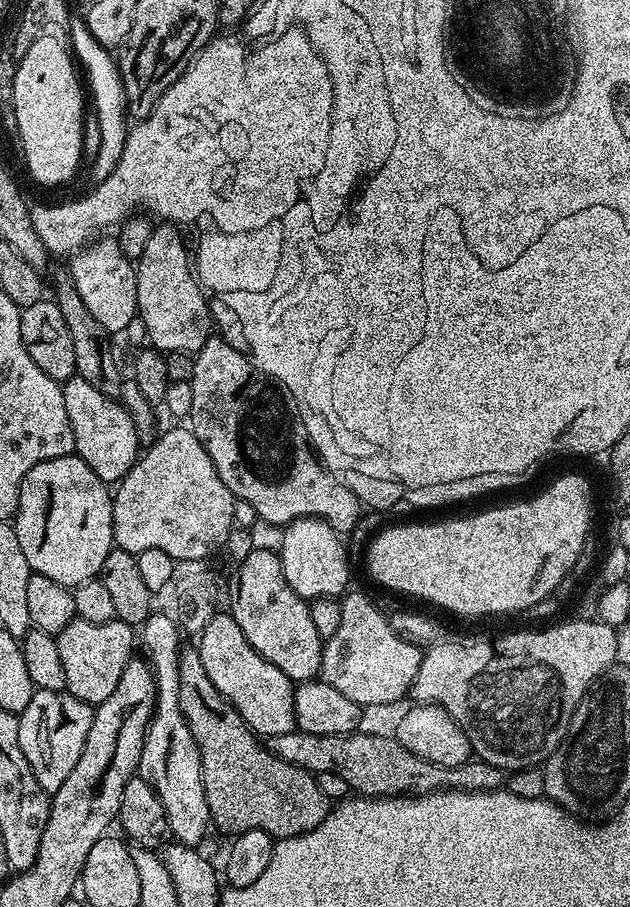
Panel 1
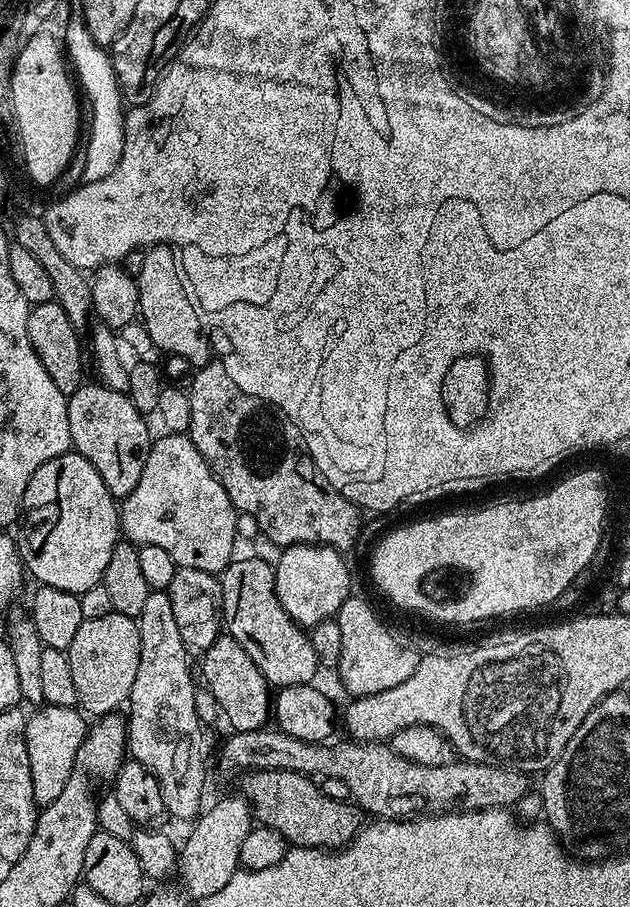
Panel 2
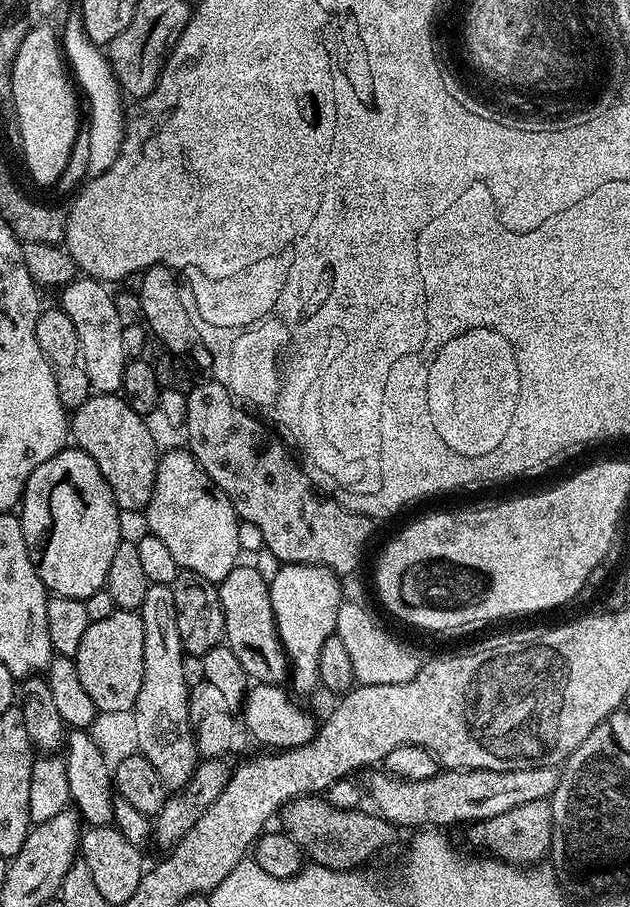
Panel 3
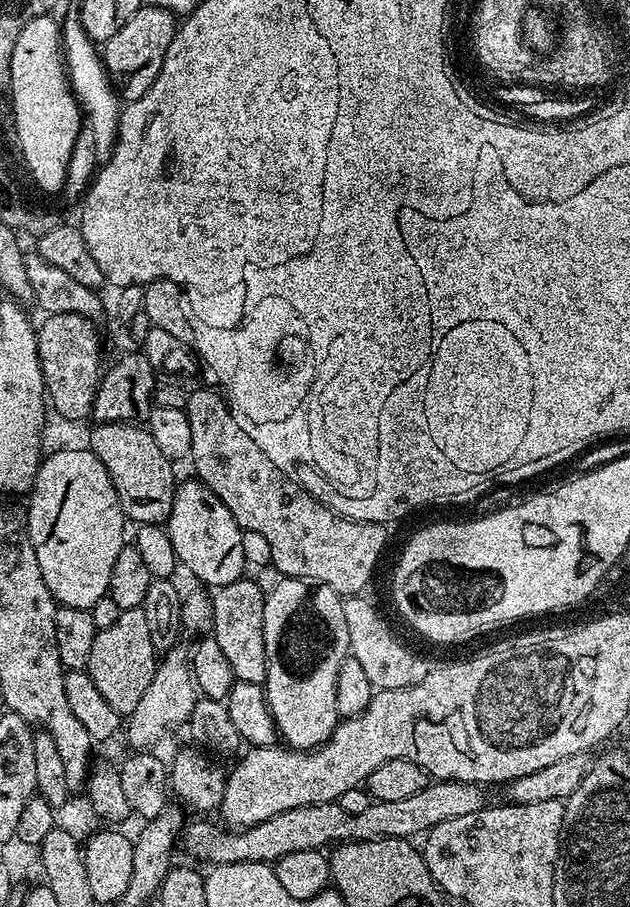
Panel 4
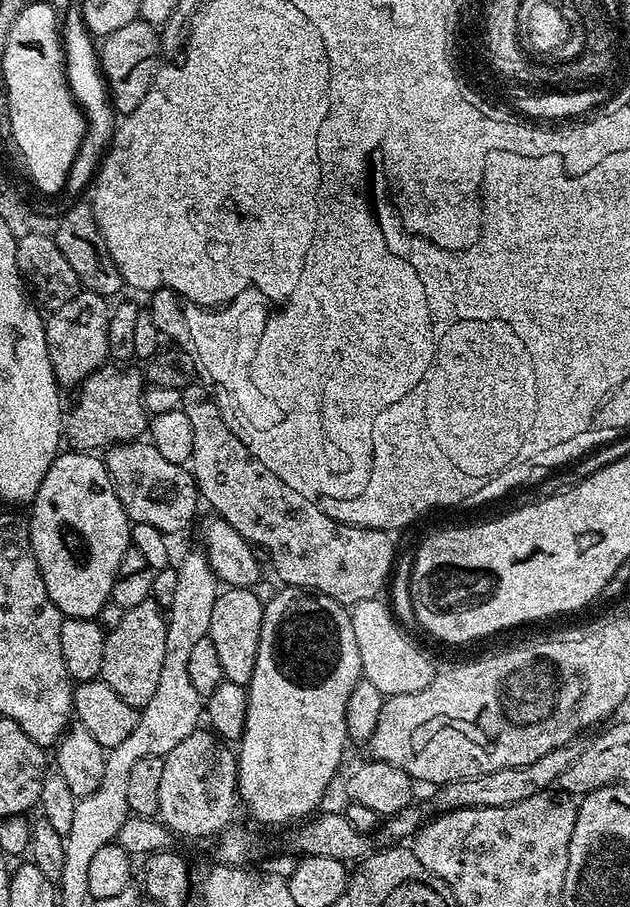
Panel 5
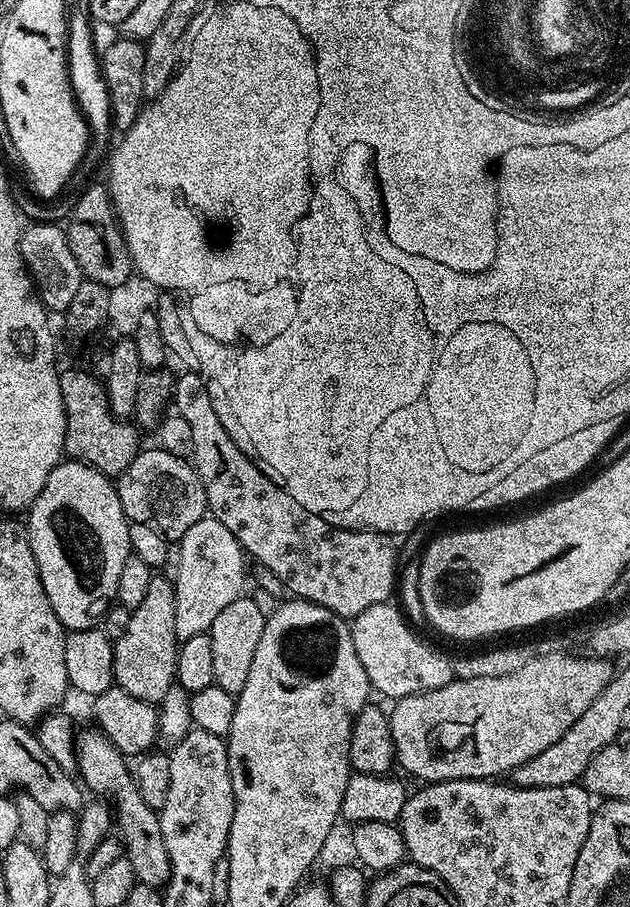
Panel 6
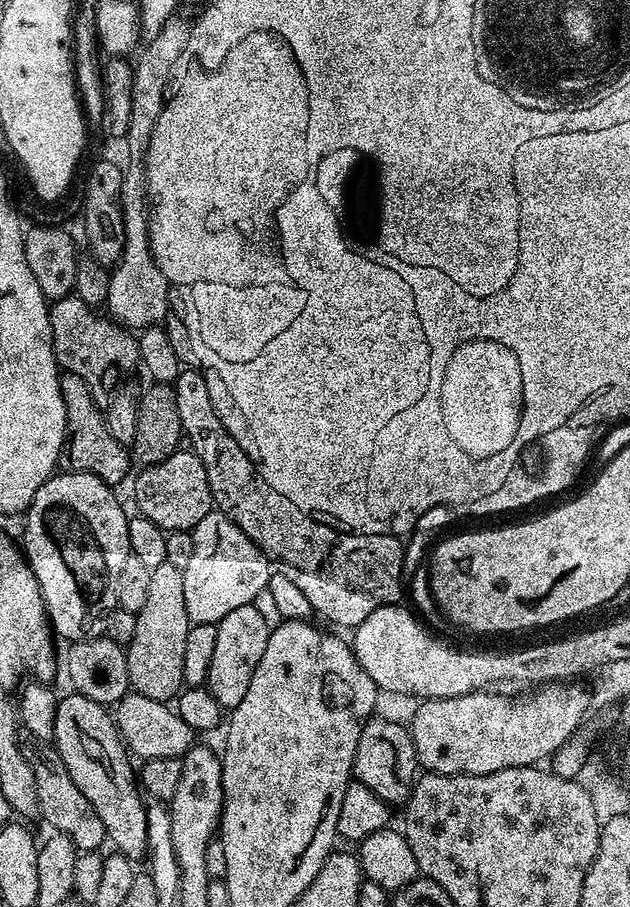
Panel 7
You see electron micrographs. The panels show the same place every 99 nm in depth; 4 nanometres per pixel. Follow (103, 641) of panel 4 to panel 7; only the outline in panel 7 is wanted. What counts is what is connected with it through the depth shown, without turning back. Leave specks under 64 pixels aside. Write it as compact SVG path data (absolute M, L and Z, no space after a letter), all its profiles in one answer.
M169 560L162 562L162 566L154 566L150 574L150 587L147 592L146 602L142 605L142 610L136 613L134 638L126 646L128 682L131 691L142 694L146 698L168 702L179 696L185 687L182 666L186 651L186 634L190 627L190 621L186 614L186 597L182 586L183 577L184 569L172 565Z

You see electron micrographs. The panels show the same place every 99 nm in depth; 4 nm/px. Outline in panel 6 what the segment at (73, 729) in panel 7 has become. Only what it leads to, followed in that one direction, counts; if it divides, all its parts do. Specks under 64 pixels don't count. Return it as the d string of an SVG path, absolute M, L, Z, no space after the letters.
M95 726L81 727L75 733L75 753L83 787L96 792L92 794L100 798L112 796L114 828L122 845L122 854L134 870L137 884L163 889L170 878L170 854L166 854L166 842L162 842L157 809L142 802L142 794L138 794L136 777L129 761L112 745L110 738L106 738L106 734Z

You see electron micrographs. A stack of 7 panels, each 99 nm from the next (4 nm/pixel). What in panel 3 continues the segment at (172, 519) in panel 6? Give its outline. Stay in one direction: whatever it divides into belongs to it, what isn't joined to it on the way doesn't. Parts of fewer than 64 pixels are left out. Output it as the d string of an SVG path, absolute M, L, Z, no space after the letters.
M92 394L82 406L76 408L70 416L70 436L75 447L82 449L90 458L94 458L94 466L102 470L102 478L110 486L114 494L114 502L121 513L128 512L143 513L148 507L150 498L154 494L154 482L156 481L156 440L152 437L152 432L148 429L148 424L141 413L128 405L128 401L120 394Z

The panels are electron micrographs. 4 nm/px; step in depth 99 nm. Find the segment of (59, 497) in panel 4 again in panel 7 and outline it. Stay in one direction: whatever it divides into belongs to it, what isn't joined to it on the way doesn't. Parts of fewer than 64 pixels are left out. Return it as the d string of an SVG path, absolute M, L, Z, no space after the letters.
M60 470L45 482L38 494L34 494L34 502L26 513L28 525L24 528L22 551L41 588L51 629L61 641L64 639L75 642L85 639L99 620L101 623L109 612L118 607L118 578L122 574L122 565L130 554L129 513L124 512L119 498L112 492L115 491L94 474Z

